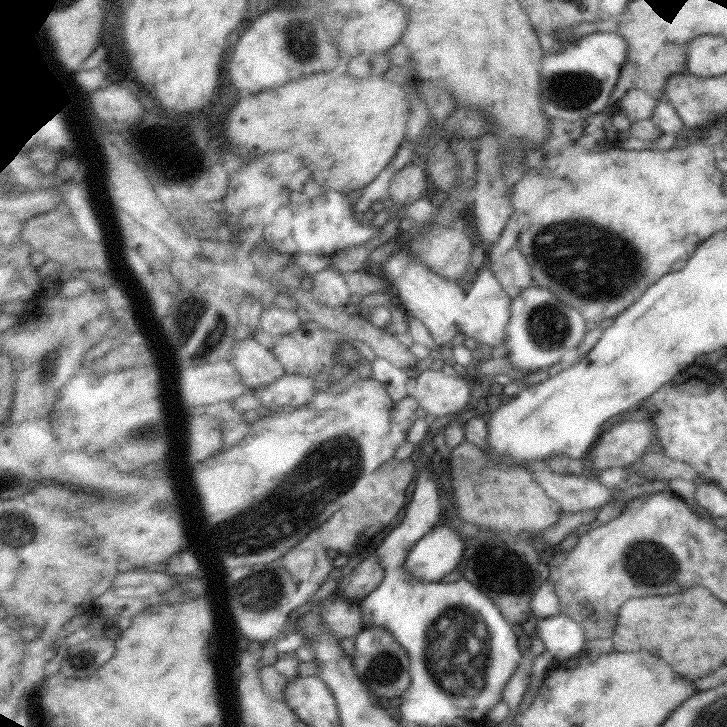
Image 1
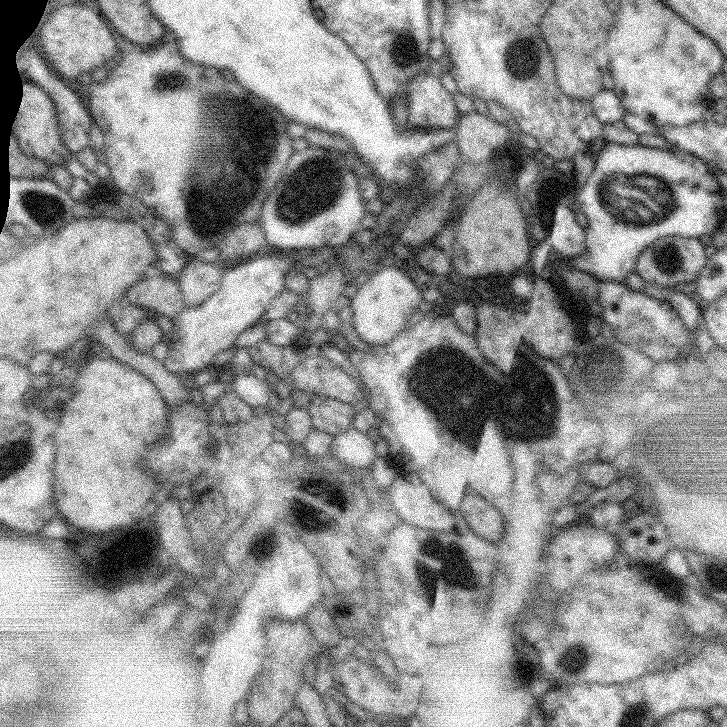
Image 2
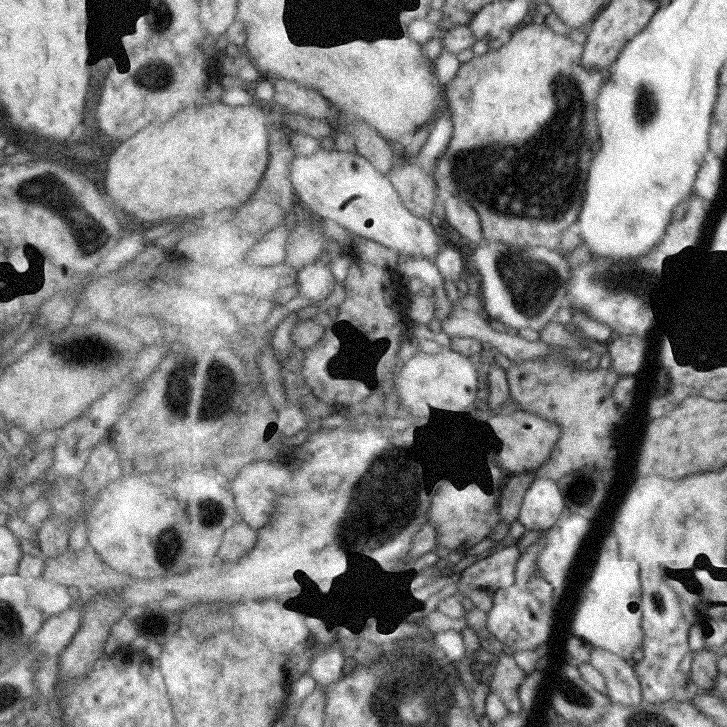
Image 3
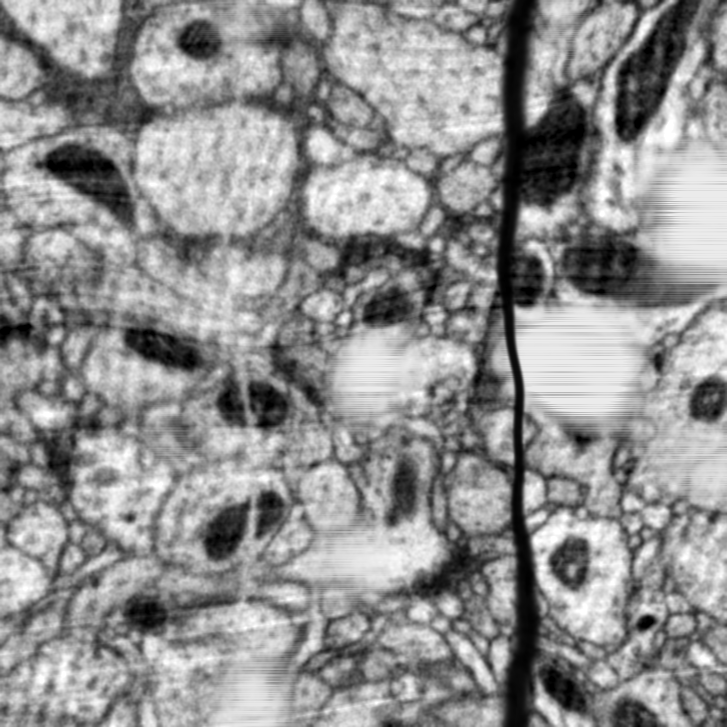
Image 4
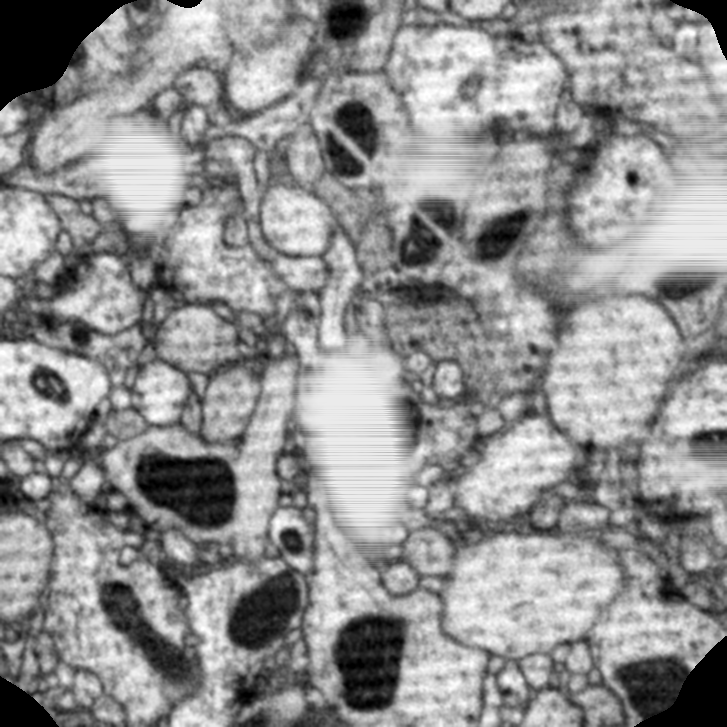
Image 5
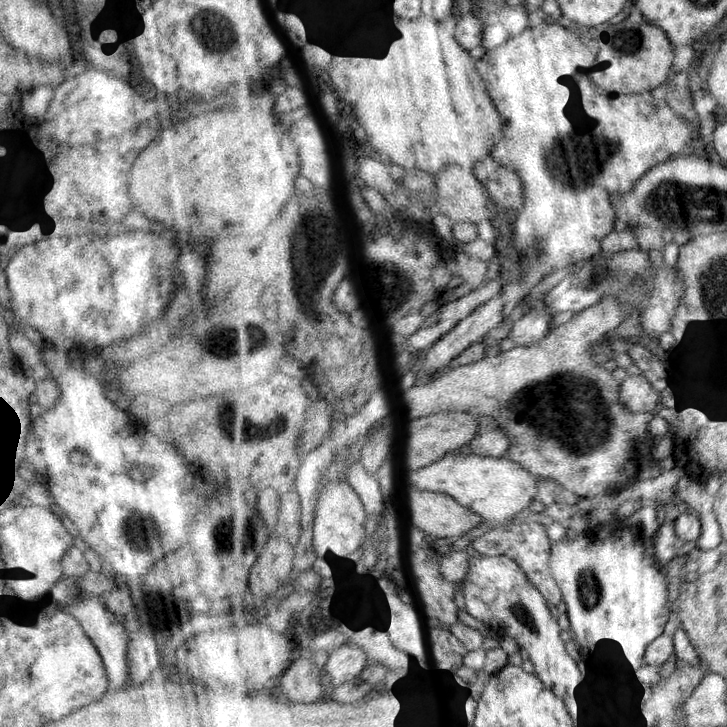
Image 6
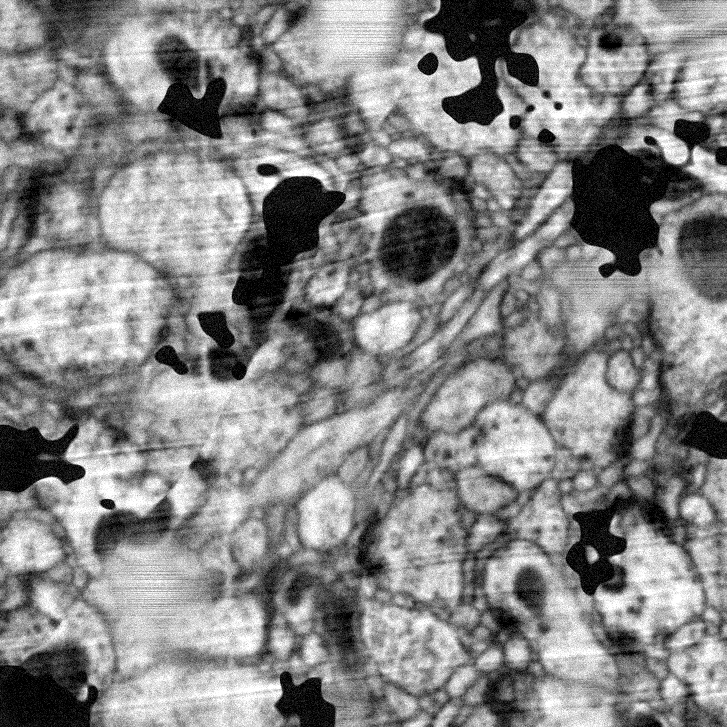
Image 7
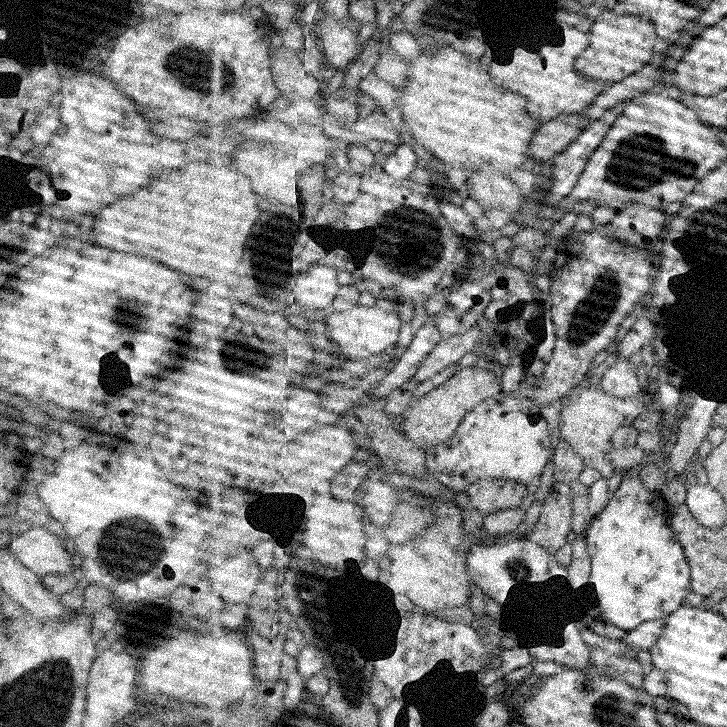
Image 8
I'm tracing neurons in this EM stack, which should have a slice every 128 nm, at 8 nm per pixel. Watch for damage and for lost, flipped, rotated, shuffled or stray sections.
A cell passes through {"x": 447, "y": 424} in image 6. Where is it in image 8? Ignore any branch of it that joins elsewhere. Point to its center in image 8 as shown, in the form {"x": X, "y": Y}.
{"x": 435, "y": 420}

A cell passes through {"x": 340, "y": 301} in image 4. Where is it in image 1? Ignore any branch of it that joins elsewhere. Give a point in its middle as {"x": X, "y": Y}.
{"x": 331, "y": 290}

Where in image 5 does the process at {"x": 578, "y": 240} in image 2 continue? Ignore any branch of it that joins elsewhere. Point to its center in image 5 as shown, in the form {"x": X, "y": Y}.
{"x": 160, "y": 390}

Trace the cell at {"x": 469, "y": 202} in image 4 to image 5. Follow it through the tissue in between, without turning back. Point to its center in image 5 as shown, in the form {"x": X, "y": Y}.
{"x": 426, "y": 552}

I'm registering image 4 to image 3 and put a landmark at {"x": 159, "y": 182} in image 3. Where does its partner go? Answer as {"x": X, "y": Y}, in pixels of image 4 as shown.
{"x": 187, "y": 178}

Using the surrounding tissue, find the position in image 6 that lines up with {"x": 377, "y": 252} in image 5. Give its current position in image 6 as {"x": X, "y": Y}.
{"x": 296, "y": 431}

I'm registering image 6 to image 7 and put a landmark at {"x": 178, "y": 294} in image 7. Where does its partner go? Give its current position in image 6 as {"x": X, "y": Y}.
{"x": 209, "y": 259}

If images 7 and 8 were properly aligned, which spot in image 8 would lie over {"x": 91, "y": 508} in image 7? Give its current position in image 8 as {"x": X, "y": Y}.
{"x": 91, "y": 516}

